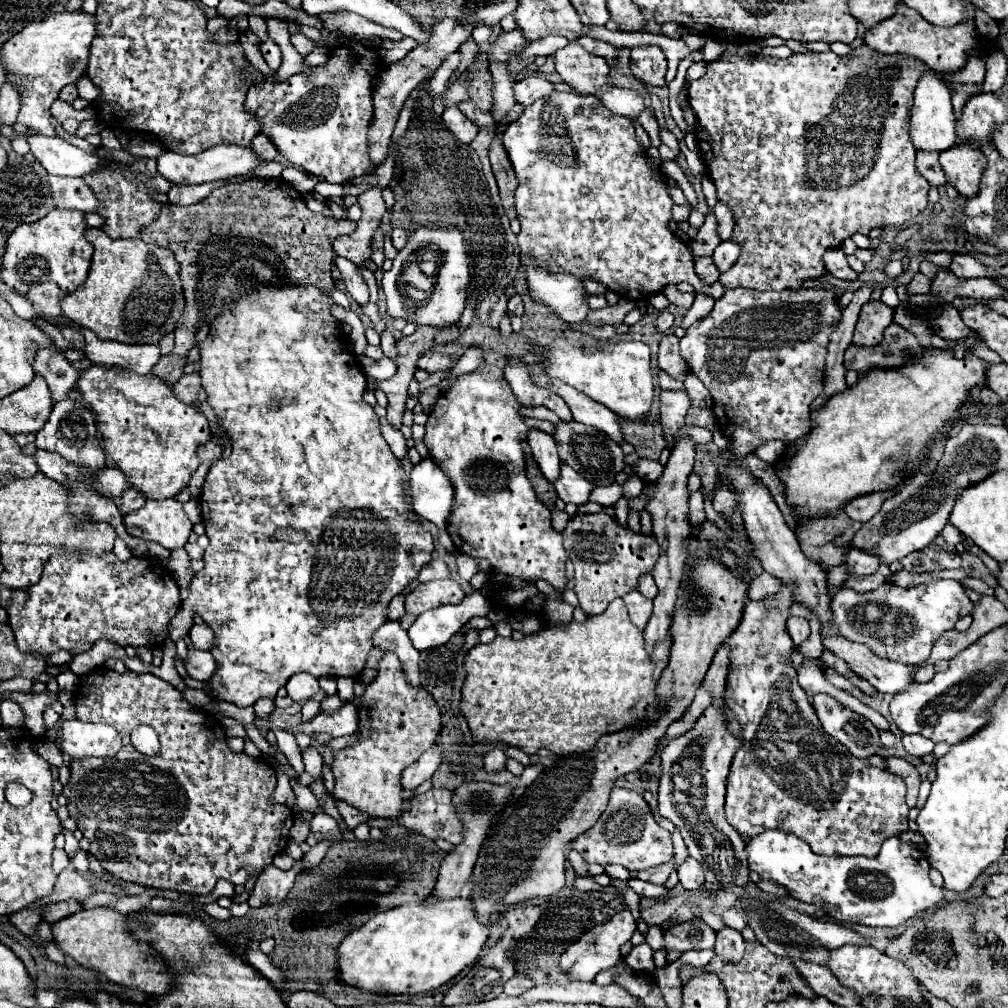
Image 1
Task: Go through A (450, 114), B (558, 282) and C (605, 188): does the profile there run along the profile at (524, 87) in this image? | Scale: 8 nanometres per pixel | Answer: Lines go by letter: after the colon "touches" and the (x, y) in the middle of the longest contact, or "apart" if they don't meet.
A: apart
B: apart
C: touches (540, 98)

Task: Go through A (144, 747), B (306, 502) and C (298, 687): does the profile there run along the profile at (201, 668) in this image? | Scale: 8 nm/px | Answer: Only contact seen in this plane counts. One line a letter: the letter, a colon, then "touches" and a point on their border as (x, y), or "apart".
A: apart
B: touches (215, 665)
C: apart

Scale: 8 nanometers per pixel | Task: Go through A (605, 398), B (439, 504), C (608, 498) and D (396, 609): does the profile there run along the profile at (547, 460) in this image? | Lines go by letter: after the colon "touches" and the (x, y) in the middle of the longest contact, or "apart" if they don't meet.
A: apart
B: apart
C: apart
D: apart

